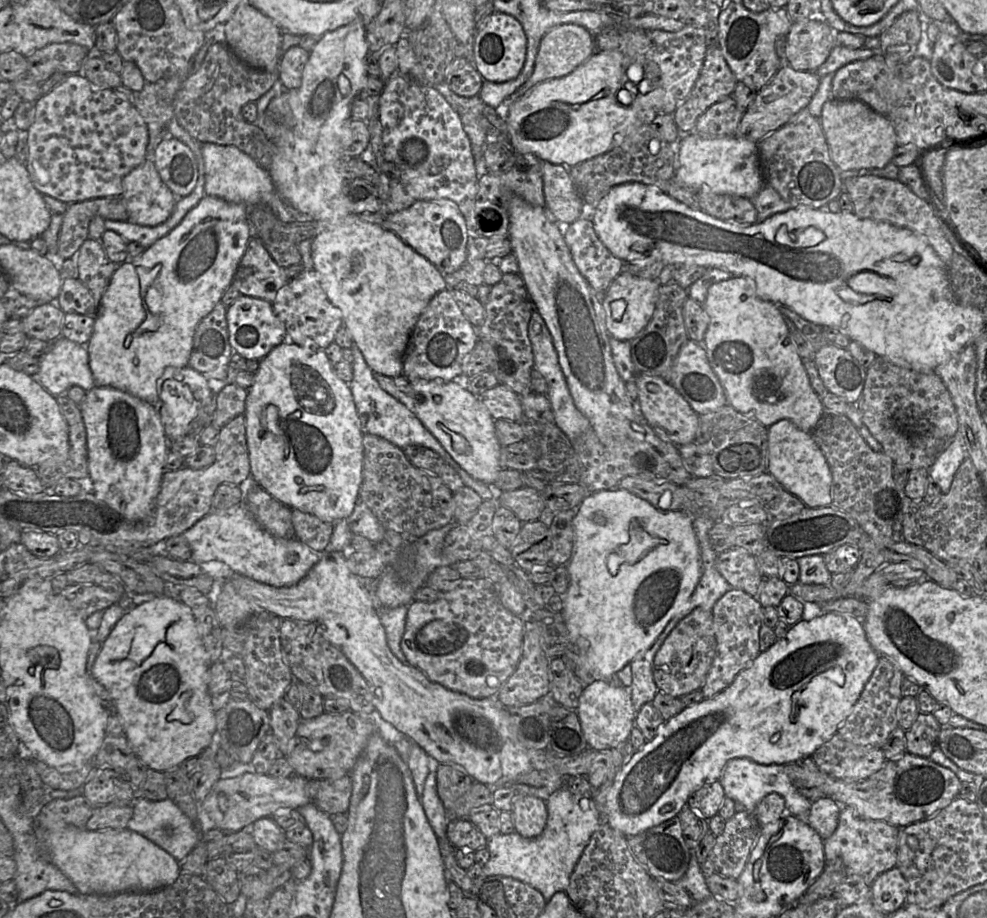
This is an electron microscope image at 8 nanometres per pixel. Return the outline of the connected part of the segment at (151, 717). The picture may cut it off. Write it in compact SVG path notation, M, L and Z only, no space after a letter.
M157 595L126 610L120 620L115 624L107 638L101 644L92 666L91 675L111 695L121 719L123 735L128 740L135 755L148 768L160 772L168 772L169 770L179 767L185 759L193 756L198 757L204 749L216 743L216 714L213 708L213 697L208 691L209 671L211 665L212 663L205 649L191 609L181 602L178 597L170 595Z

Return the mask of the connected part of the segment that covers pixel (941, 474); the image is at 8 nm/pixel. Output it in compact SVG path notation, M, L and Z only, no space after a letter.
M957 431L947 447L937 456L928 469L929 476L938 484L943 494L947 494L960 465L967 457L962 434Z

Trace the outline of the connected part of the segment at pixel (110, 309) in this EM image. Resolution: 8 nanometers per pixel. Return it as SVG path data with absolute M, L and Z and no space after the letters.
M204 195L171 232L146 248L139 257L117 265L108 287L98 299L94 330L86 344L96 385L113 387L152 406L157 405L158 379L167 367L188 366L197 325L221 301L232 283L252 237L248 208L242 203Z

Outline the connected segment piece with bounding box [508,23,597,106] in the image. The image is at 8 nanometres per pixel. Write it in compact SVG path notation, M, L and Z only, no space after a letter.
M571 23L559 24L552 27L541 39L532 75L508 98L510 99L508 106L525 95L537 84L571 73L583 64L594 52L597 52L594 35L585 27Z

